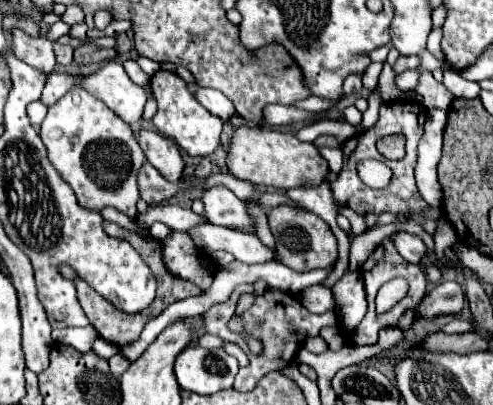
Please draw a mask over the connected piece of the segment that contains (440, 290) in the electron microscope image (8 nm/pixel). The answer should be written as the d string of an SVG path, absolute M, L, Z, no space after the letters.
M443 281L435 285L431 293L427 293L415 307L407 309L399 319L399 329L407 331L417 317L433 319L441 315L457 315L463 309L465 295L459 283L455 281Z

